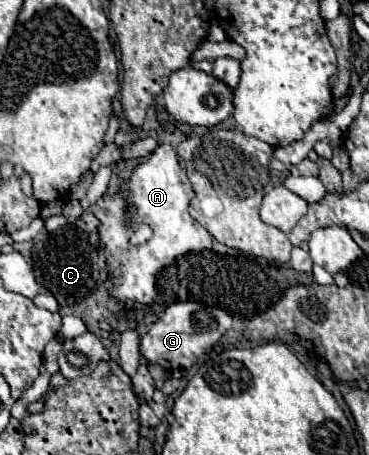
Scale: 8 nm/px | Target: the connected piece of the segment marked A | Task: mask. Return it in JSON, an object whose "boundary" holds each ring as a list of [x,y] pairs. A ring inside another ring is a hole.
{"boundary":[[[158,145],[156,151],[152,155],[148,155],[146,159],[148,161],[140,163],[132,171],[128,193],[132,195],[132,201],[136,205],[138,225],[148,223],[154,229],[154,237],[148,243],[144,243],[140,247],[134,247],[128,243],[128,239],[132,235],[132,227],[122,225],[124,195],[120,195],[120,193],[116,193],[114,197],[102,195],[90,207],[90,211],[100,221],[100,241],[104,243],[106,261],[110,265],[110,277],[114,281],[112,293],[126,307],[134,307],[134,303],[150,305],[156,297],[156,275],[164,267],[168,267],[176,257],[212,247],[210,233],[188,213],[188,203],[194,197],[194,191],[190,187],[186,171],[178,163],[176,151],[170,145]]]}

